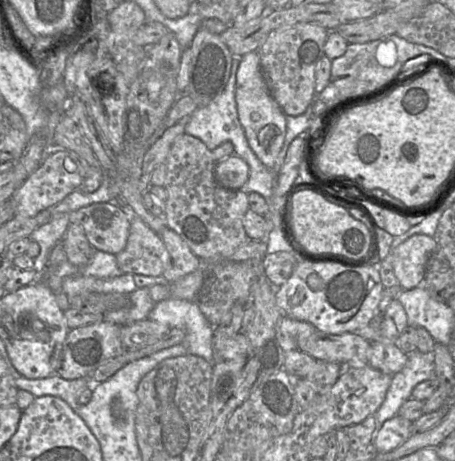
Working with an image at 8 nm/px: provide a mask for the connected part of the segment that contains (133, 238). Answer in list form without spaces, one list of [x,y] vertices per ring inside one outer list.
[[[131,215],[126,247],[116,254],[122,273],[161,276],[165,270],[166,246],[159,233],[139,217]]]

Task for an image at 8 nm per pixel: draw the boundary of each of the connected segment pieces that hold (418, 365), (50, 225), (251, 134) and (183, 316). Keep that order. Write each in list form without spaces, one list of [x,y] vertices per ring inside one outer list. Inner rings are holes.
[[[415,350],[406,354],[408,356],[406,365],[392,376],[385,399],[373,415],[376,427],[371,442],[377,436],[383,423],[398,415],[402,404],[411,398],[414,387],[422,381],[432,379],[435,375],[434,362],[431,360],[432,353],[424,354]]]
[[[59,213],[47,223],[38,226],[30,235],[30,239],[40,247],[40,253],[33,262],[34,271],[43,273],[46,270],[48,256],[53,247],[62,241],[69,223],[70,213]]]
[[[258,51],[241,56],[236,75],[235,97],[238,118],[249,146],[267,168],[273,169],[286,136],[286,115],[266,86]]]
[[[170,297],[157,302],[148,319],[171,329],[183,329],[186,335],[182,345],[188,350],[187,354],[200,356],[213,363],[214,326],[208,322],[196,301]]]

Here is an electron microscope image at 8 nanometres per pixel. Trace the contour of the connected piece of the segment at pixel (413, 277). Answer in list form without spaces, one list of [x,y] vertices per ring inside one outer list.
[[[414,234],[390,252],[394,274],[403,290],[422,284],[426,263],[434,249],[433,236]]]

